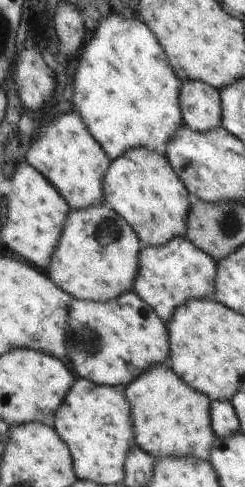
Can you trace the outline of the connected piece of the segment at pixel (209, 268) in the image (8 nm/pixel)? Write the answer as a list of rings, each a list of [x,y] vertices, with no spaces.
[[[176,236],[163,246],[142,245],[139,249],[138,274],[132,292],[148,304],[164,324],[170,321],[174,308],[180,304],[213,297],[216,263],[185,237]]]

